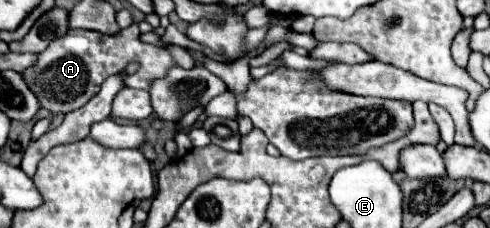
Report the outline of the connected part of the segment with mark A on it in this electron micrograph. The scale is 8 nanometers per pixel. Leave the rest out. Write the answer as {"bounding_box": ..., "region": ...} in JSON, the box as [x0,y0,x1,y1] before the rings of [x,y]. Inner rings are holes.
{"bounding_box":[22,23,176,113],"region":[[[133,23],[128,28],[120,29],[116,35],[104,35],[88,29],[69,29],[62,39],[54,39],[54,43],[50,43],[50,47],[38,55],[34,67],[22,71],[22,77],[44,109],[50,113],[70,113],[86,105],[94,93],[100,91],[102,81],[110,75],[122,75],[126,87],[150,91],[152,81],[164,79],[170,67],[176,67],[170,51],[166,51],[166,47],[140,43],[139,27]],[[128,63],[138,63],[138,71],[126,75]]]}

